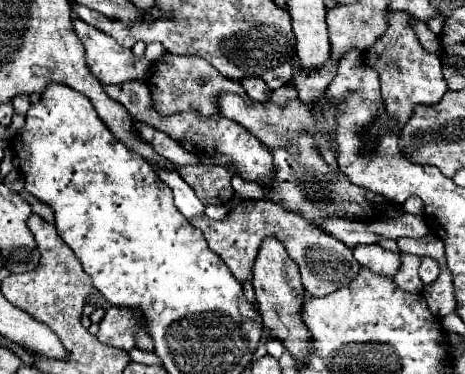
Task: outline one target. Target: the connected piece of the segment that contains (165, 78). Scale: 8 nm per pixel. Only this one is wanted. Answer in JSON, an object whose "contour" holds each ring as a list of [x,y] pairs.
{"contour":[[[166,53],[160,61],[152,63],[152,75],[148,77],[146,85],[152,91],[154,107],[164,115],[172,115],[178,111],[190,111],[190,109],[198,109],[202,115],[216,115],[218,113],[216,99],[220,93],[238,93],[248,99],[240,81],[224,79],[224,75],[220,75],[202,57],[178,57],[178,55]]]}

